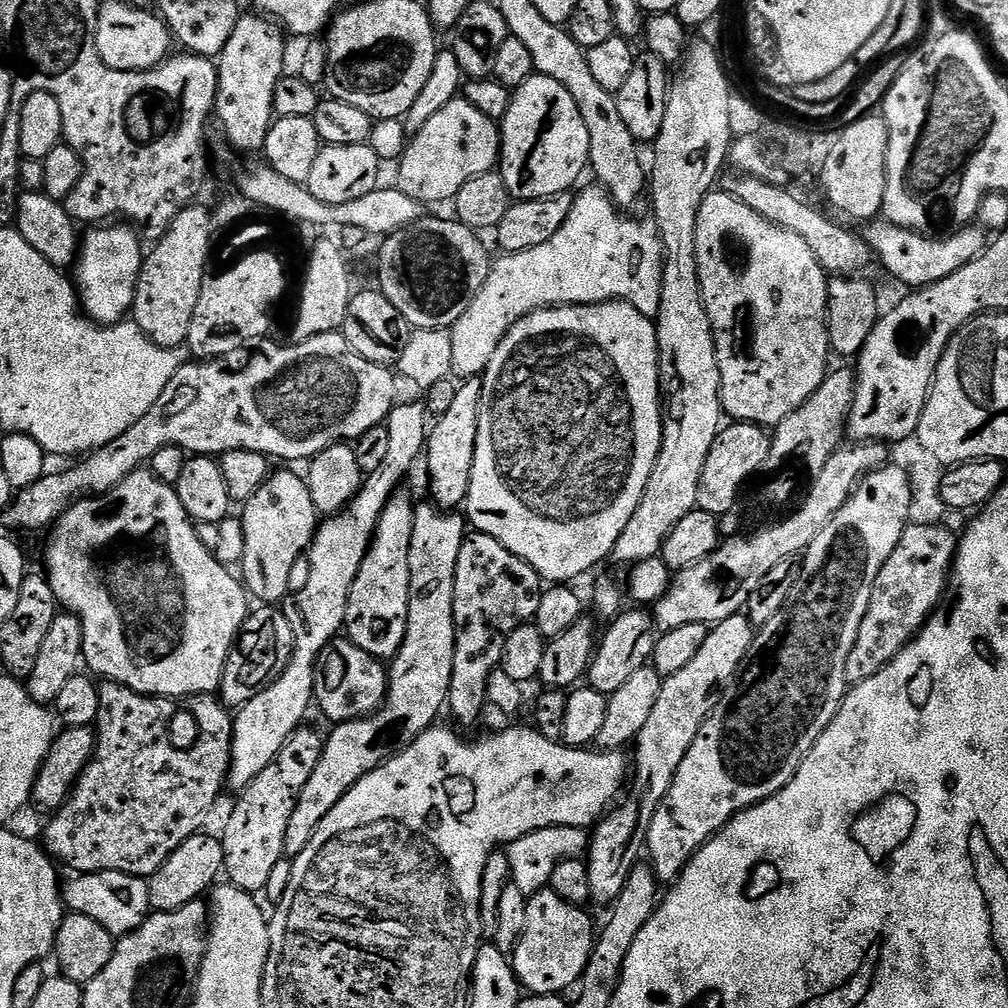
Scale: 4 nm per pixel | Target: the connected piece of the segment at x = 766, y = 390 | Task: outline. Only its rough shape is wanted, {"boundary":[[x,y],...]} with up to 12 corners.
{"boundary":[[727,190],[696,261],[723,415],[780,424],[830,371],[814,250]]}

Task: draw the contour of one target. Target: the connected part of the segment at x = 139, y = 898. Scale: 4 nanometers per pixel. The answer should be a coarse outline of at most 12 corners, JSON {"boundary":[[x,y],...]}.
{"boundary":[[86,872],[63,885],[69,913],[113,938],[150,915],[148,882]]}

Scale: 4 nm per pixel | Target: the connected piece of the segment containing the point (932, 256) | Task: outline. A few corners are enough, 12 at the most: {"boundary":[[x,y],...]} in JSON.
{"boundary":[[877,218],[875,259],[908,286],[933,284],[986,247],[980,226],[945,240]]}

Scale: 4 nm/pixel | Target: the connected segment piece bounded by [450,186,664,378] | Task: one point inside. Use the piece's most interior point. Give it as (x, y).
(601, 254)

